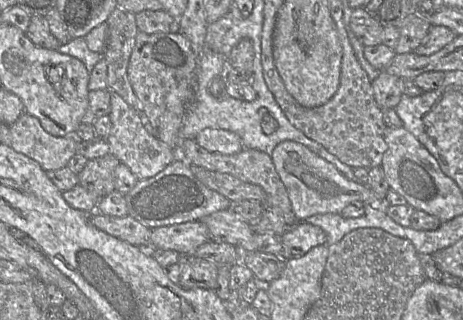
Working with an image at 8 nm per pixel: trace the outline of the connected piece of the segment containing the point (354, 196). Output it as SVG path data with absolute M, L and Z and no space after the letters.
M290 140L282 141L270 156L286 187L292 210L299 221L305 221L316 214L341 214L342 210L354 201L362 201L378 208L388 205L386 198L380 199L369 186L348 179L333 164L303 144Z

